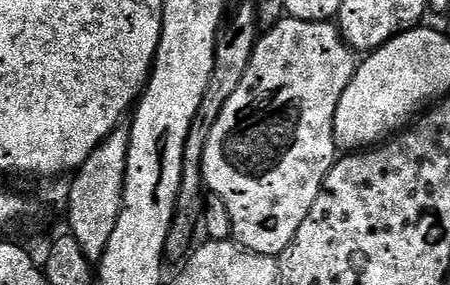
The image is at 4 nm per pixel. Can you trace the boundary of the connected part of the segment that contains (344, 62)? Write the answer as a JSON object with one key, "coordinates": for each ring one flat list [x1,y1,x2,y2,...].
{"coordinates":[[284,16,271,29,266,30,260,36,253,50,253,59,249,59,249,71,245,71,245,79,237,86,237,91,225,103,221,115,217,115,217,123,213,123,213,131,209,131,209,143,205,143,205,155,203,156,203,183,209,190,210,196,219,197,221,203,225,203,225,211,229,211,229,219,233,219,232,238,241,249,248,249,251,253,274,257,278,259,293,243,301,223,305,223,305,215,309,215,309,207,317,203,317,195,329,175,329,171,335,166,337,150,335,148,335,116,337,115,337,103,341,103,341,95,345,95,345,87,353,79,357,68,357,53,347,44,343,34,339,32,338,24,331,21,306,21,296,17]]}

